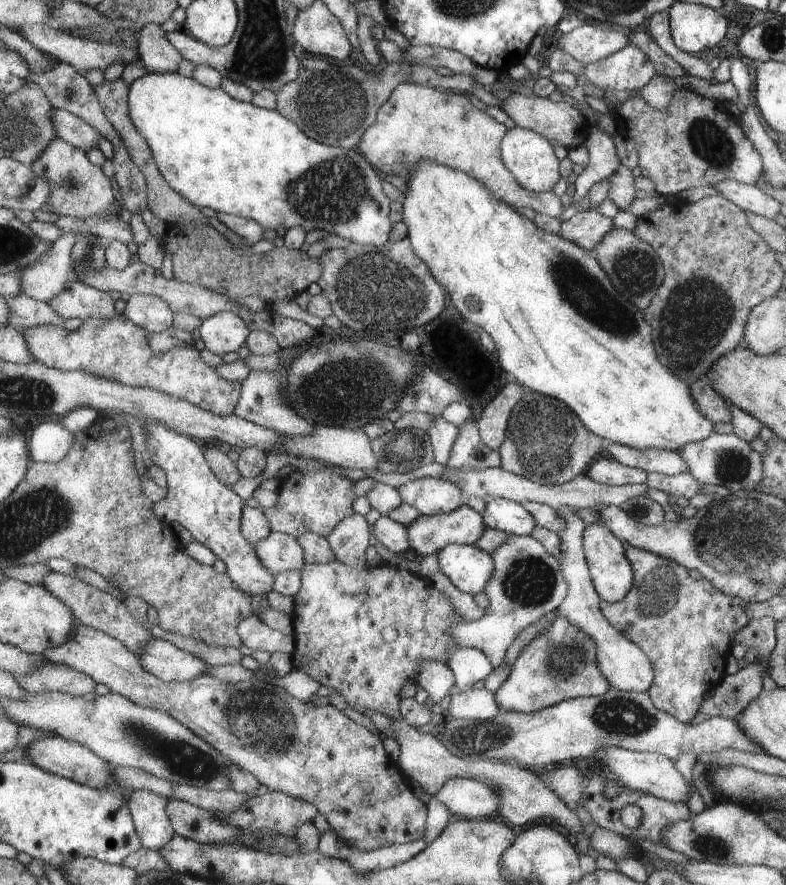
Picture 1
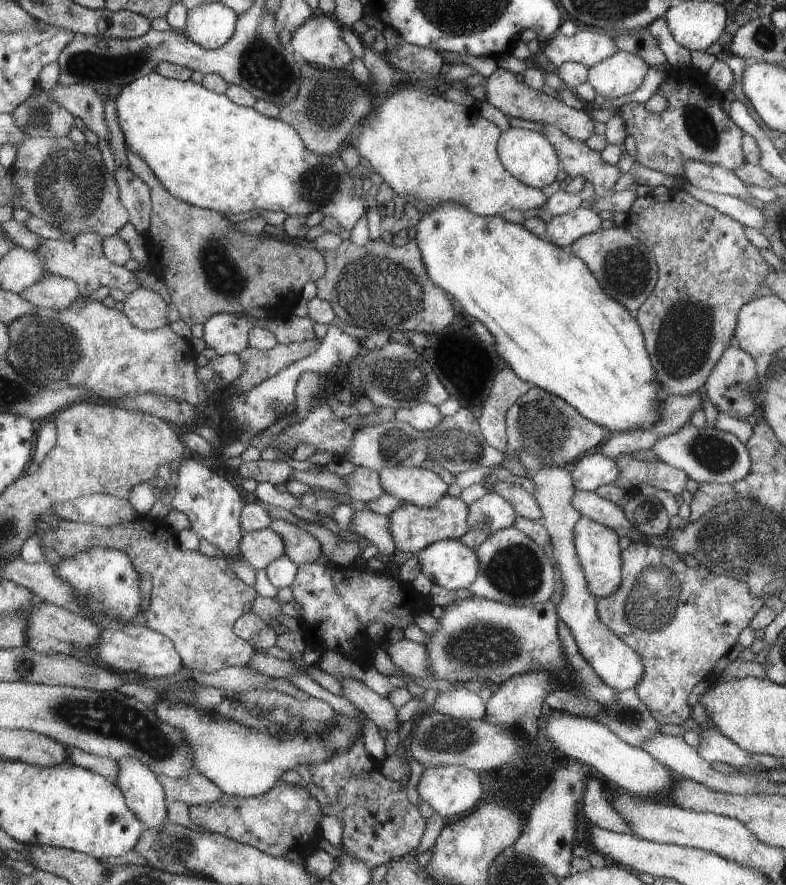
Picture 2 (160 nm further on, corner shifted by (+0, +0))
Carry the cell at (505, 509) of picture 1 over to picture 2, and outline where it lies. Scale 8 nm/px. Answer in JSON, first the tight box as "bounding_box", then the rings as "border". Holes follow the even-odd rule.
{"bounding_box":[468,492,517,533],"border":[[[487,492],[468,505],[468,527],[471,530],[495,533],[511,527],[517,518],[516,511],[501,495]]]}

